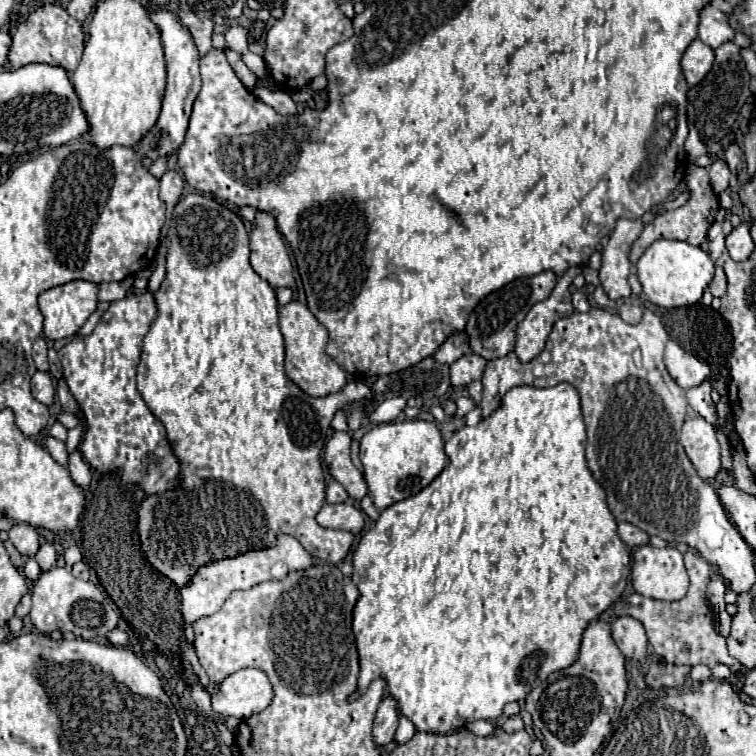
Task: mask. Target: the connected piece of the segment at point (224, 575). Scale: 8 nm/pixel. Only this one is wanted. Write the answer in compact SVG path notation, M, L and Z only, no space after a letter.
M286 534L278 536L278 542L274 548L260 550L260 552L246 552L236 558L226 558L226 560L206 564L198 570L198 574L192 578L192 582L180 590L184 622L188 626L192 626L198 618L206 618L206 616L218 612L222 608L224 600L234 590L248 590L254 584L260 584L266 580L282 580L288 572L306 570L312 564L314 564L314 556L310 552L306 552L296 538L286 536Z

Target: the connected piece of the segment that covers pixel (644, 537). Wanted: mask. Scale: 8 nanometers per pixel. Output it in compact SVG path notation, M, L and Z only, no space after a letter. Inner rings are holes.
M618 522L618 536L626 546L642 546L648 544L648 534L636 528L630 522Z

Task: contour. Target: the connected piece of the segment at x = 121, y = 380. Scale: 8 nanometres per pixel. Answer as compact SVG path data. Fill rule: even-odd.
M152 292L128 294L124 300L112 302L112 306L104 312L104 316L100 318L92 334L84 338L76 338L58 350L66 384L84 414L86 432L80 444L82 456L98 472L106 472L106 470L110 472L110 470L122 468L122 480L128 486L138 484L146 494L160 494L168 488L174 488L178 484L178 474L180 474L180 464L170 452L162 422L154 418L154 414L144 404L140 392L136 390L136 368L138 368L140 352L142 352L142 338L150 330L156 316L158 316L158 308L156 308Z

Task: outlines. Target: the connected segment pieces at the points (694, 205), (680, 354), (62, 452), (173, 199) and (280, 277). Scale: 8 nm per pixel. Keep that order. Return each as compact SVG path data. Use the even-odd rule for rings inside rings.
M690 164L688 170L686 170L686 176L684 176L684 182L686 182L686 190L690 192L690 198L684 206L676 208L676 210L666 210L666 212L660 212L656 214L656 218L644 226L640 238L632 244L632 254L629 255L629 260L632 264L636 264L636 260L642 256L642 252L658 238L662 236L668 236L668 240L684 240L692 246L702 246L706 242L706 234L708 234L708 228L712 226L714 218L716 218L716 212L720 208L720 202L718 202L718 196L714 194L710 182L708 182L708 170L702 168L702 166L696 166L696 164Z
M670 340L666 344L666 354L664 354L664 364L668 374L674 378L674 382L688 390L694 386L700 386L704 380L710 378L710 368L708 364L700 362L698 358L694 358L692 354L684 352L678 342Z
M46 434L46 436L44 436L44 444L46 444L48 452L52 454L52 458L54 458L56 462L60 462L62 466L68 464L68 452L66 452L66 444L64 444L64 442L60 442L60 440L52 438L50 434Z
M168 170L162 178L160 178L160 198L166 202L168 208L174 208L176 202L180 200L184 190L184 178L180 172L176 170Z
M256 214L254 228L250 232L250 252L252 268L260 278L266 278L272 288L294 286L292 262L272 214Z

